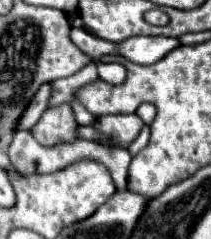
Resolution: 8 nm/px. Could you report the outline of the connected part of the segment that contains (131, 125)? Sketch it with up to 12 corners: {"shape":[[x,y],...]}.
{"shape":[[137,113],[99,115],[93,123],[111,147],[127,149],[145,123]]}

